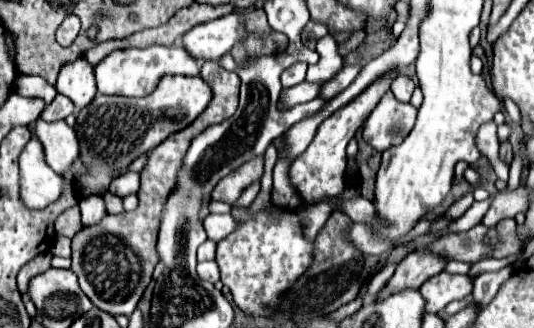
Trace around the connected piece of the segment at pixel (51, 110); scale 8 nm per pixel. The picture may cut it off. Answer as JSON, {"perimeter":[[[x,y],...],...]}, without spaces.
{"perimeter":[[[56,95],[56,99],[50,105],[46,105],[46,109],[42,111],[40,117],[44,121],[60,121],[60,119],[66,119],[68,115],[72,115],[72,111],[74,111],[72,101],[64,95]]]}

